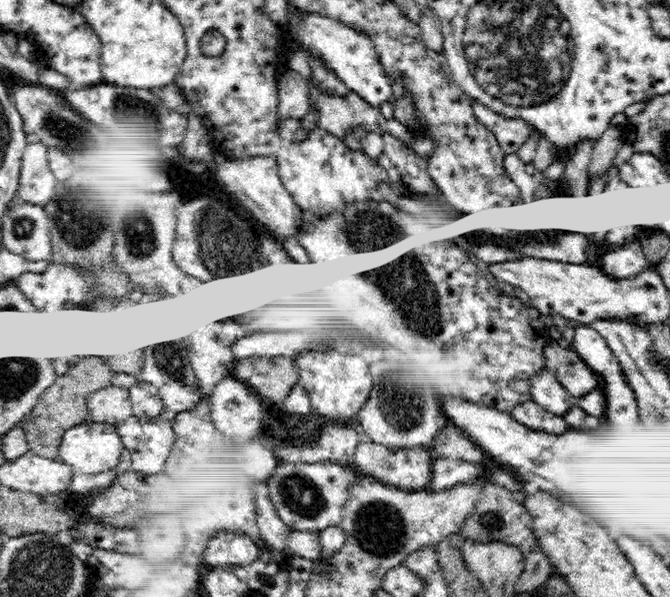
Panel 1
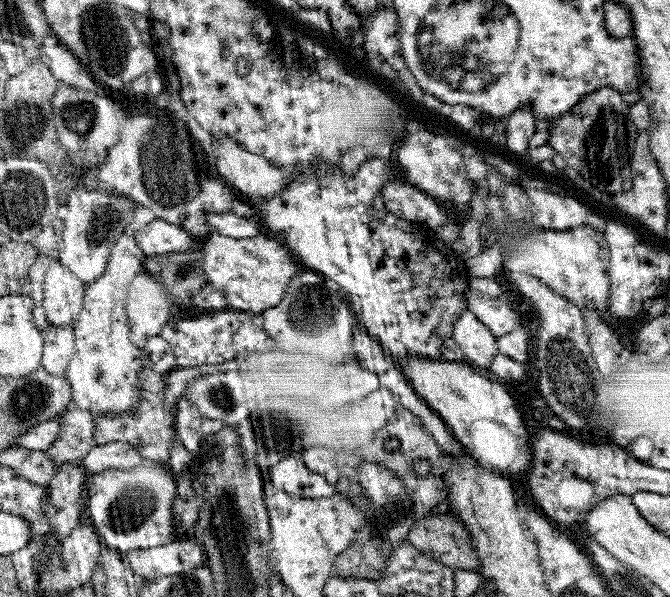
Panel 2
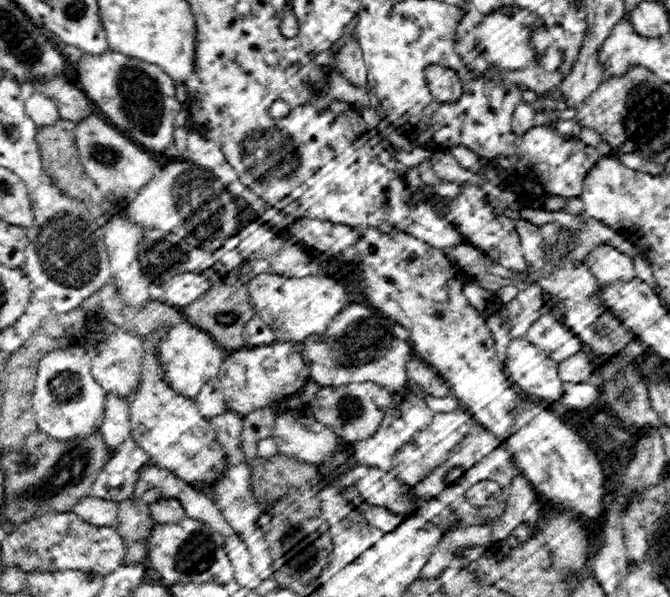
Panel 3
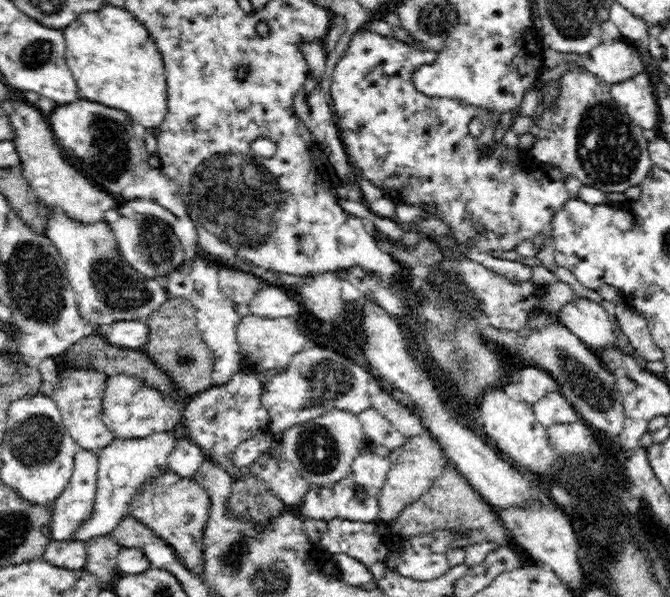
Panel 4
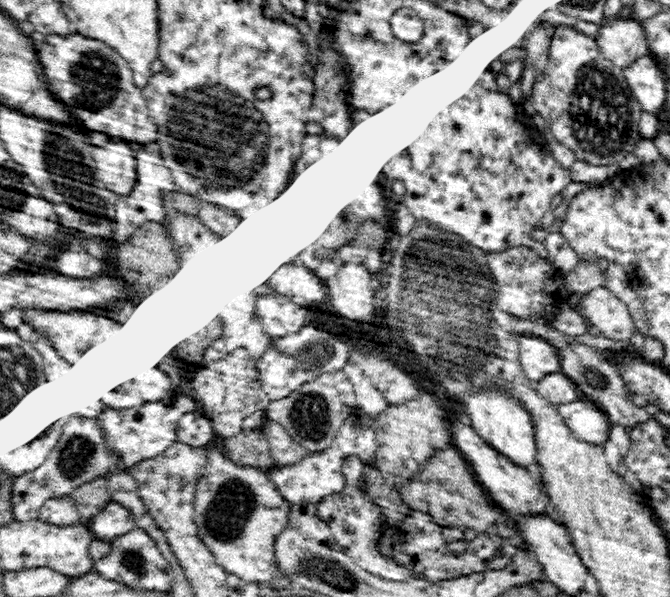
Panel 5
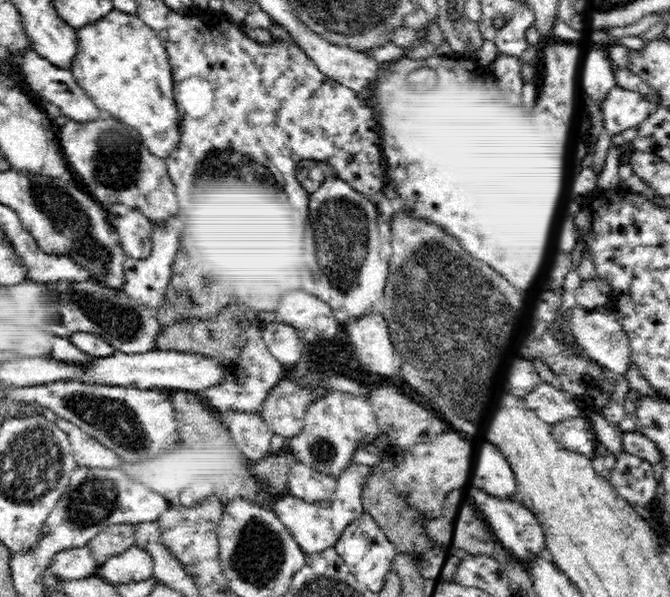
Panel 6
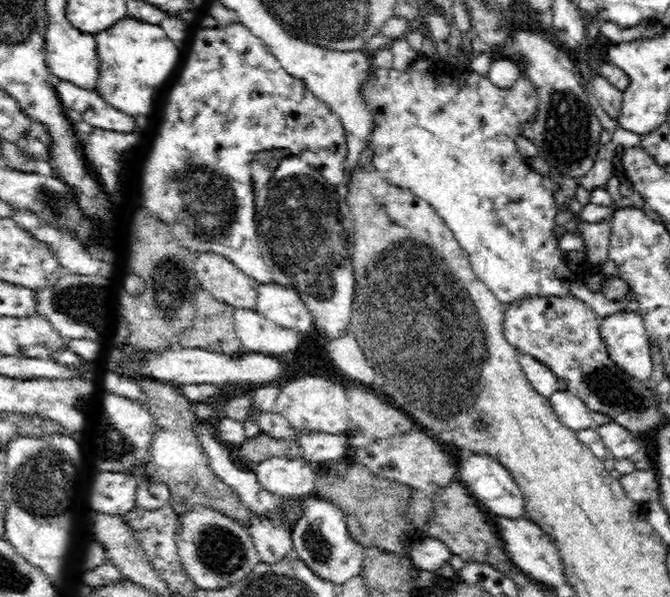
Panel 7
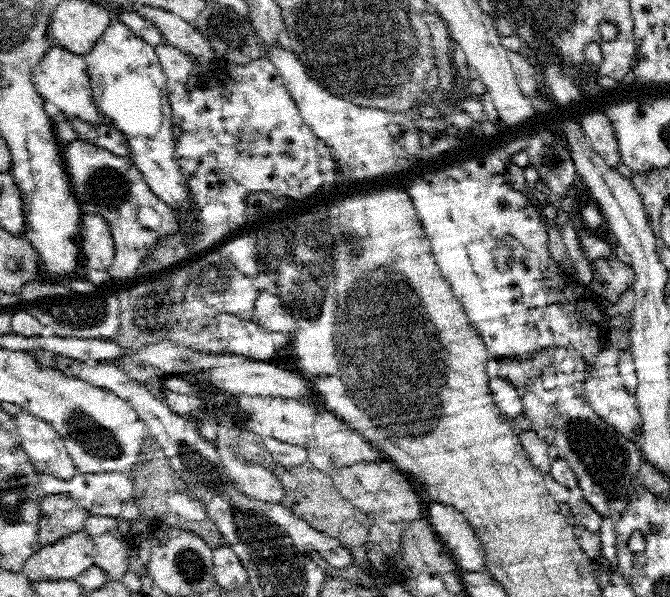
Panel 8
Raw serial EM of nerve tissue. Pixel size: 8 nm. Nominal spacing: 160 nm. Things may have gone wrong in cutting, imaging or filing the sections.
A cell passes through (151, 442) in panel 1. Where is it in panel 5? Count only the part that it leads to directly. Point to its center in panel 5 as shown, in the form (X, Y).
(81, 457)

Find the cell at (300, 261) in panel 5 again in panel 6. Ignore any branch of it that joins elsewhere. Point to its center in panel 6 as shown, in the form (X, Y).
(341, 263)

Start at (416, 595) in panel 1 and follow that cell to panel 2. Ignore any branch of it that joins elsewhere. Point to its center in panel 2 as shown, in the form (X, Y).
(291, 475)

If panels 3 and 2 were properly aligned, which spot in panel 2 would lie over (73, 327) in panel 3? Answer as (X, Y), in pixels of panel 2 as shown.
(20, 274)

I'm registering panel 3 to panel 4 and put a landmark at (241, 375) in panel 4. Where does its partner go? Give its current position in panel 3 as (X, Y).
(271, 334)

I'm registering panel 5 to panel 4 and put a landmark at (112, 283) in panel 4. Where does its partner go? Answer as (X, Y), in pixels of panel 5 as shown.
(89, 209)

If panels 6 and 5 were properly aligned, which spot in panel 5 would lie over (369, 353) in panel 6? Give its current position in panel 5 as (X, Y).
(354, 321)

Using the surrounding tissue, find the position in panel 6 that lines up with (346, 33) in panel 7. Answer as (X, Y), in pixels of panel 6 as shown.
(381, 41)

